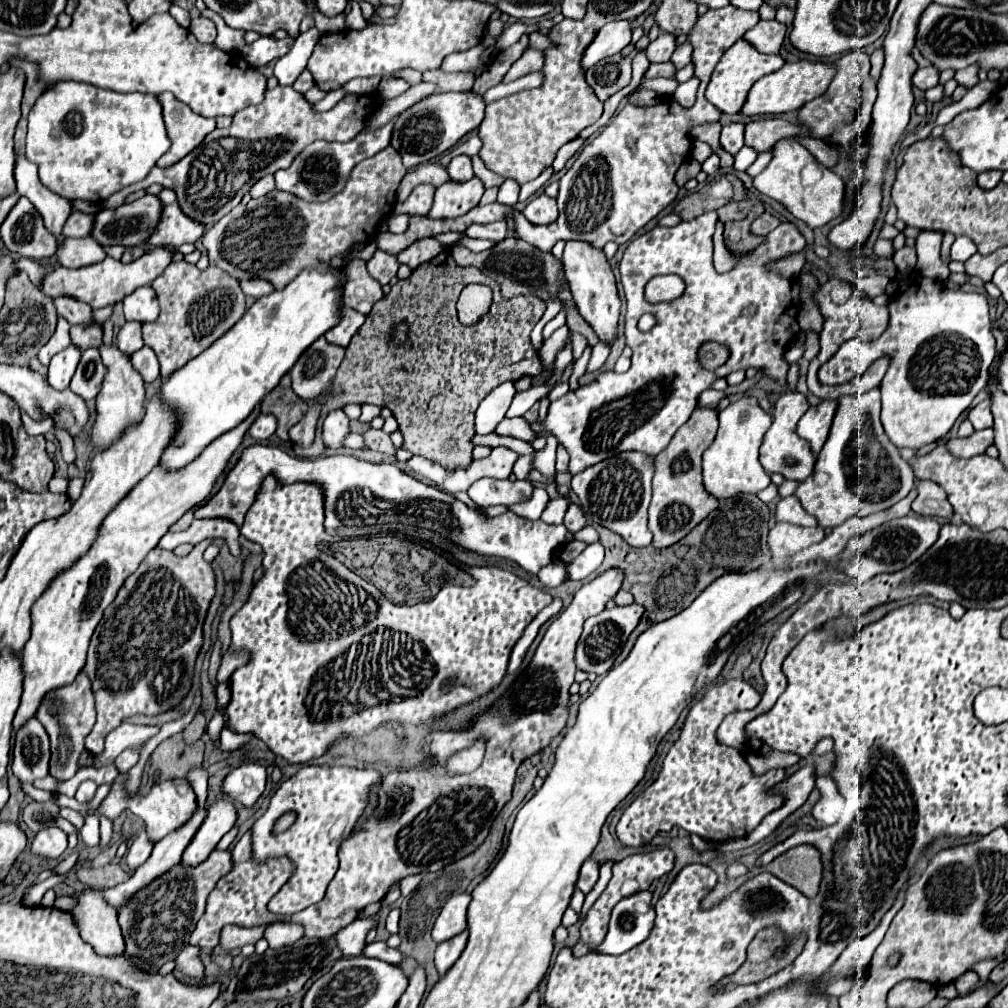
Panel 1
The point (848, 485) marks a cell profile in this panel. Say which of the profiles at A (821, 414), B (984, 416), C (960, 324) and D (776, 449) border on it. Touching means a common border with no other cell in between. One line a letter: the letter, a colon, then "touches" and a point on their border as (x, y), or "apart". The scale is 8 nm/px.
A: touches (830, 427)
B: apart
C: touches (888, 437)
D: touches (811, 472)

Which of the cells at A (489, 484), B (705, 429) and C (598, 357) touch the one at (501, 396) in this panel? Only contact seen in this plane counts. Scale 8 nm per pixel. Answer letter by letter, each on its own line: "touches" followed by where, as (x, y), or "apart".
A: apart
B: apart
C: apart

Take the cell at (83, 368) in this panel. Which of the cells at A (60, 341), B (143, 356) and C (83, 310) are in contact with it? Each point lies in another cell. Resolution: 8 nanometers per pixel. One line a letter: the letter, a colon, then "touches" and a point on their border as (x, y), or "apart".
A: apart
B: apart
C: apart

